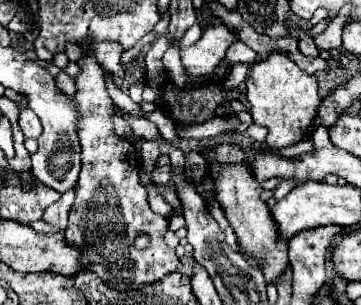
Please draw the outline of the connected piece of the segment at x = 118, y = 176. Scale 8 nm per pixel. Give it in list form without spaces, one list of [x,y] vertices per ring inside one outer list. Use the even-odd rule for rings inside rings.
[[[91,43],[81,45],[81,49],[83,57],[77,63],[83,73],[75,79],[75,99],[81,109],[77,133],[83,147],[83,167],[75,187],[77,197],[69,213],[65,239],[69,245],[81,249],[85,267],[89,271],[95,271],[111,287],[141,287],[159,281],[159,277],[171,271],[177,271],[179,257],[175,255],[175,249],[167,247],[163,241],[163,235],[169,227],[165,217],[151,211],[147,201],[147,189],[139,183],[139,163],[133,143],[121,139],[113,131],[115,105],[107,93],[103,71],[91,55]],[[139,233],[147,233],[151,237],[149,247],[137,249],[133,245]]]

